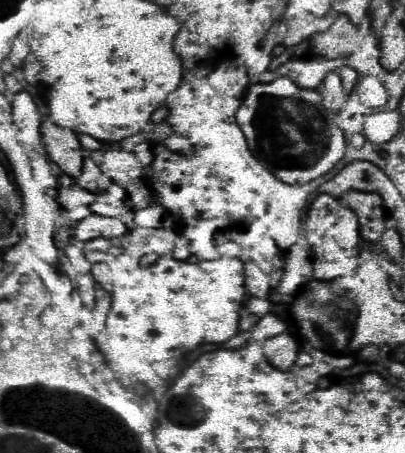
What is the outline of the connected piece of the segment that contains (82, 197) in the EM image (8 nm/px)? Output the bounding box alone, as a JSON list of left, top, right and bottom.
[55,183,97,211]

